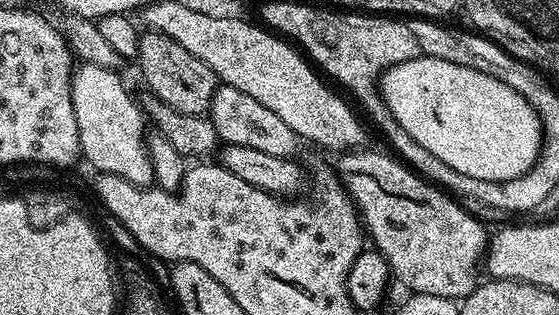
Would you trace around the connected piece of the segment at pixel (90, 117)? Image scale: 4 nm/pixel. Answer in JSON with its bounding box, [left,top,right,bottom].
[72,63,154,186]

